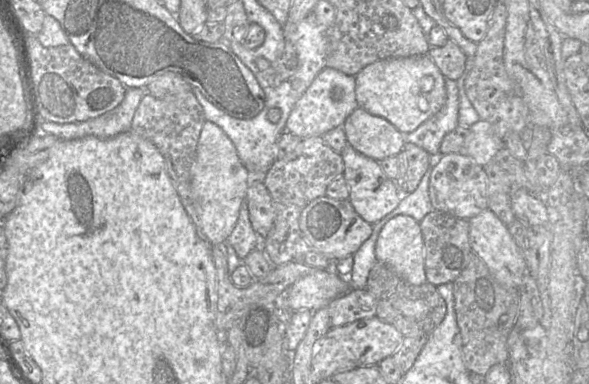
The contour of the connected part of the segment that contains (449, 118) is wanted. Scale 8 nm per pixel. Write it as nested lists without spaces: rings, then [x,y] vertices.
[[[445,79],[446,102],[442,109],[416,130],[404,133],[406,143],[413,143],[432,156],[440,156],[439,148],[446,134],[458,126],[458,85],[456,80]]]

